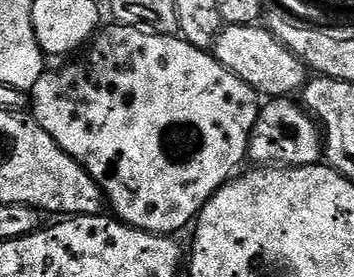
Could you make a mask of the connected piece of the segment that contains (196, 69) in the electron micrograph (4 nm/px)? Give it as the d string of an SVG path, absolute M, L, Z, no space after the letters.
M111 23L108 29L103 27L96 32L93 40L86 46L83 55L84 57L80 61L68 60L63 63L68 63L68 65L63 65L60 69L48 68L43 72L41 79L37 79L37 83L29 90L30 116L34 117L38 125L59 144L61 151L68 153L98 183L110 212L118 220L146 233L178 234L178 229L185 228L187 224L188 228L198 218L199 213L203 210L203 204L236 176L235 168L242 161L248 160L247 144L251 138L253 123L257 123L257 115L261 108L260 94L241 79L237 79L237 75L229 72L215 58L214 52L193 47L178 35L170 37L145 35L145 31L137 31L137 27L125 27L118 23Z

